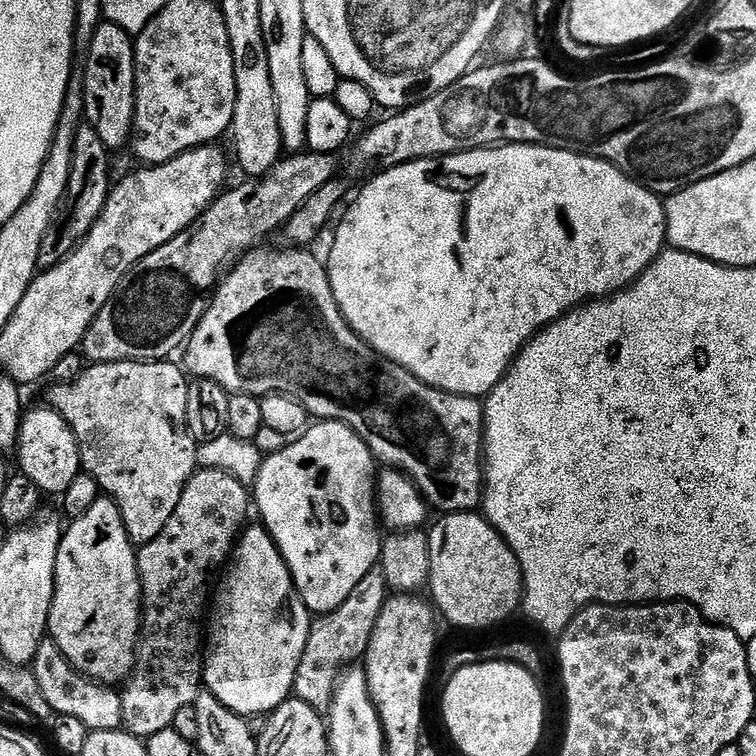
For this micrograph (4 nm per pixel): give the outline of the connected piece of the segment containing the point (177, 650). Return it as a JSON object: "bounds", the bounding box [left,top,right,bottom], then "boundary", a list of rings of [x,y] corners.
{"bounds":[120,468,250,738],"boundary":[[[200,468],[192,473],[191,478],[186,482],[186,486],[182,490],[182,498],[178,502],[178,506],[174,506],[174,514],[170,514],[170,522],[166,522],[166,526],[162,530],[162,534],[158,534],[158,538],[154,538],[148,544],[139,545],[136,553],[136,569],[140,575],[140,595],[142,597],[142,615],[140,617],[140,639],[136,646],[136,661],[132,667],[132,672],[128,679],[123,681],[122,691],[120,692],[120,701],[122,702],[122,721],[123,731],[129,732],[132,736],[147,738],[158,734],[158,730],[166,730],[173,727],[177,722],[176,715],[183,708],[191,709],[195,705],[196,697],[202,691],[202,681],[204,679],[204,657],[206,632],[204,636],[204,615],[210,612],[210,597],[214,592],[214,581],[221,575],[222,569],[229,563],[230,557],[235,549],[237,539],[245,527],[244,519],[248,516],[248,508],[250,512],[250,492],[238,478],[234,478],[230,474],[226,474],[222,470],[210,470],[209,468]]]}

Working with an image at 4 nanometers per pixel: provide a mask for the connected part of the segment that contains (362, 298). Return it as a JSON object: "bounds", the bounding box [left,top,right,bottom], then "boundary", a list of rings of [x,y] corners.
{"bounds":[326,144,668,397],"boundary":[[[501,144],[494,148],[474,148],[466,152],[456,152],[452,156],[441,156],[434,160],[415,160],[409,164],[385,168],[384,171],[375,173],[369,180],[372,181],[361,190],[360,197],[352,205],[350,205],[351,203],[347,205],[347,208],[349,207],[348,213],[345,214],[344,221],[337,226],[336,237],[332,240],[332,249],[329,250],[328,256],[326,255],[326,267],[330,286],[334,290],[334,298],[338,302],[348,325],[359,334],[361,340],[366,341],[376,351],[377,356],[392,360],[410,374],[417,376],[422,382],[429,384],[431,388],[459,396],[487,397],[489,392],[493,392],[504,381],[508,369],[512,367],[516,357],[520,355],[533,336],[543,332],[549,324],[553,324],[555,320],[568,315],[569,312],[589,303],[589,301],[615,296],[617,292],[622,292],[625,288],[635,284],[641,274],[659,259],[661,252],[665,251],[668,240],[668,216],[664,213],[665,201],[659,200],[651,192],[651,190],[653,191],[651,187],[645,186],[641,181],[629,175],[625,169],[617,168],[615,164],[608,164],[596,156],[583,156],[580,152],[571,152],[565,148],[547,148],[544,144]]]}

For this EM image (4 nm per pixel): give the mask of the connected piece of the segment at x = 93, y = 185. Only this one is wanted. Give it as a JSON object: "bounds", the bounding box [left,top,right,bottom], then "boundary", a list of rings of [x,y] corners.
{"bounds":[39,124,112,269],"boundary":[[[90,124],[81,125],[76,132],[74,154],[72,155],[70,182],[64,198],[57,208],[56,216],[48,227],[39,250],[39,269],[53,268],[71,253],[88,236],[105,208],[105,202],[112,189],[110,182],[110,150]]]}

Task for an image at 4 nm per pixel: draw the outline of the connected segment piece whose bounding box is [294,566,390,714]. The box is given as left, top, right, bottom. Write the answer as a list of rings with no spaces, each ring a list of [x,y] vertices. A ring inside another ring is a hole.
[[[377,566],[370,570],[370,574],[366,574],[366,578],[362,578],[362,582],[358,582],[358,586],[354,586],[350,598],[346,598],[342,606],[333,612],[321,612],[313,619],[306,638],[306,650],[302,650],[294,678],[295,699],[306,702],[315,712],[327,713],[332,707],[336,683],[340,681],[342,673],[349,666],[355,665],[368,651],[378,614],[382,614],[382,606],[389,595],[384,571]]]

